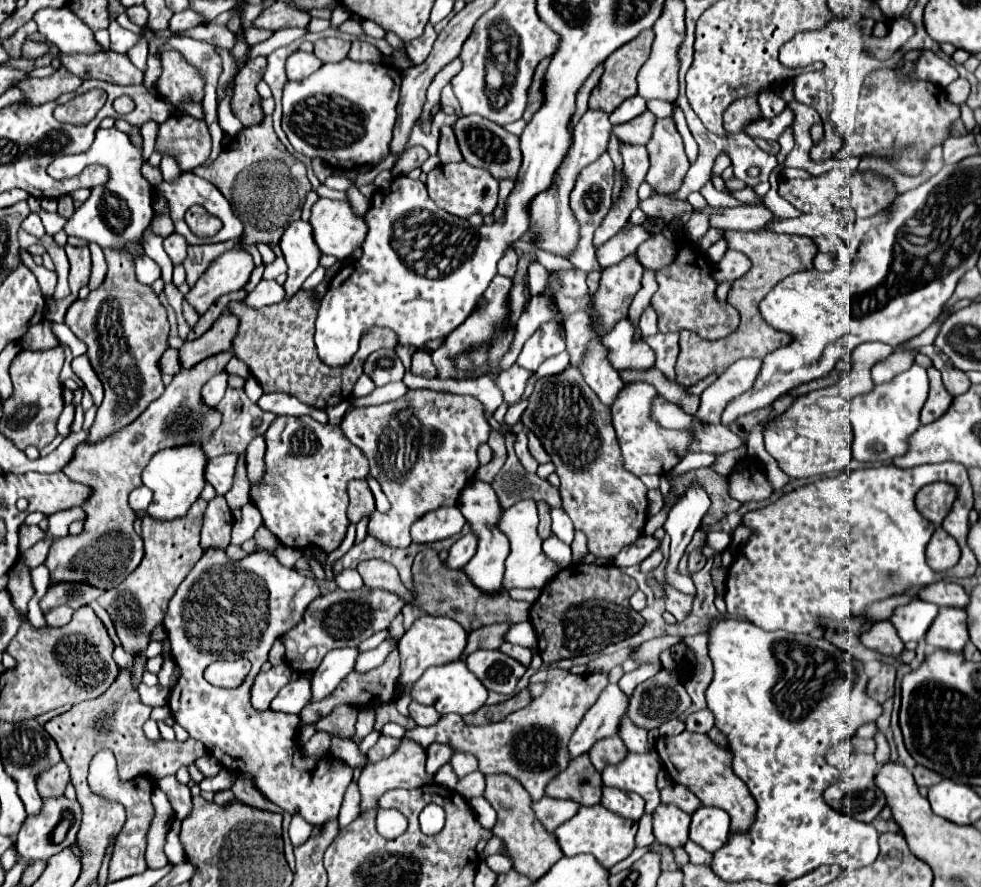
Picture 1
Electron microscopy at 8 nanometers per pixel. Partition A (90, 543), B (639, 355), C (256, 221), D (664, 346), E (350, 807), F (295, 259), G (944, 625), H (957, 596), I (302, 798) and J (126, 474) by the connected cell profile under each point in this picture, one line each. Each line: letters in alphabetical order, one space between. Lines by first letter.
A J
B
C
D
E
F
G
H
I

